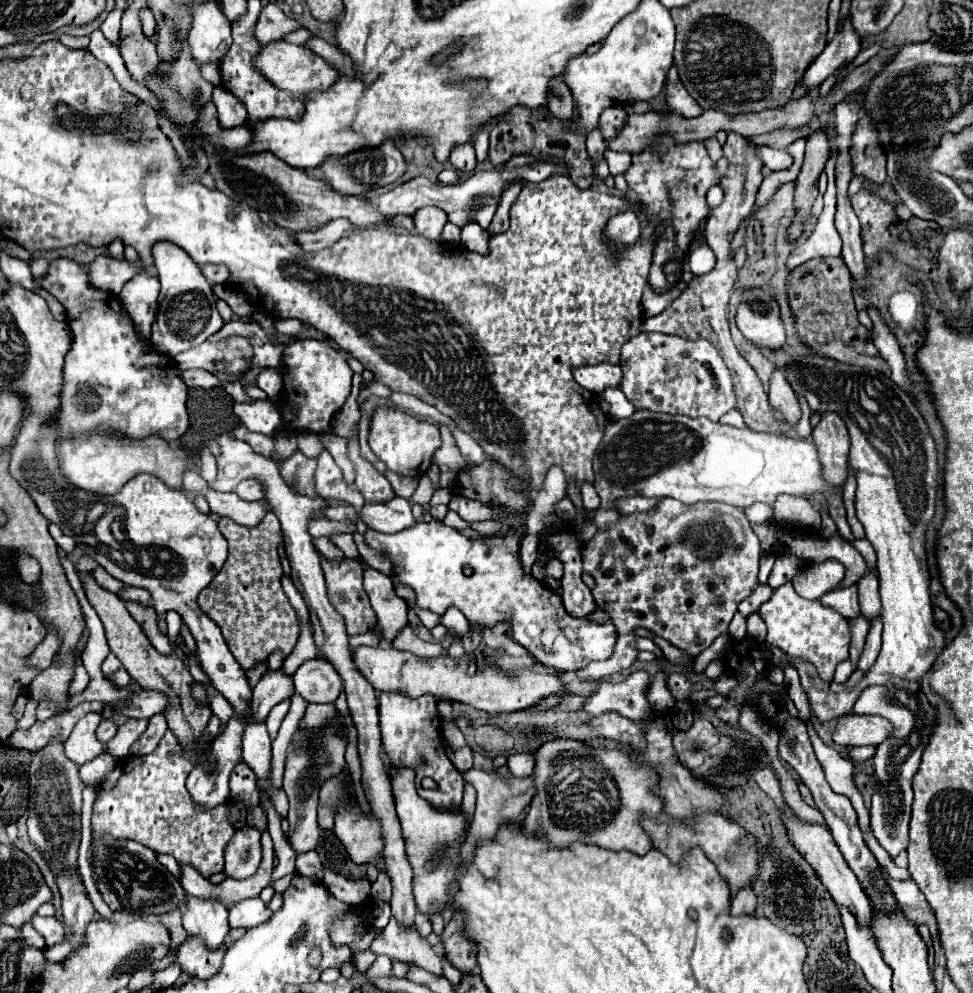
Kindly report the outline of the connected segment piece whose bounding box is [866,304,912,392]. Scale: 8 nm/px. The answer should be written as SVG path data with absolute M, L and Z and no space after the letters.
M868 304L868 316L874 324L872 328L872 340L874 340L874 346L880 350L882 358L888 362L890 370L892 370L892 380L906 392L912 390L912 380L908 376L908 370L906 370L906 362L904 362L904 354L900 350L900 344L896 340L896 336L892 334L892 330L888 328L888 324L884 322L884 318L880 316L878 308Z

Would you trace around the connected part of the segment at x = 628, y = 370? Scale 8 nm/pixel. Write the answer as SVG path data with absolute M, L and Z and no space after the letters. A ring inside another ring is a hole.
M642 332L624 344L620 366L624 372L620 390L638 410L684 414L718 422L720 416L736 408L730 370L714 344L704 338L688 340L684 336Z

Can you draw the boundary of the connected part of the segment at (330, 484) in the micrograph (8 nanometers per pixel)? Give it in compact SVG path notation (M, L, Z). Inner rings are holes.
M322 450L322 454L317 457L316 490L322 498L338 498L352 504L358 512L364 506L364 498L360 496L360 492L356 492L356 486L346 486L342 472L334 464L328 450Z

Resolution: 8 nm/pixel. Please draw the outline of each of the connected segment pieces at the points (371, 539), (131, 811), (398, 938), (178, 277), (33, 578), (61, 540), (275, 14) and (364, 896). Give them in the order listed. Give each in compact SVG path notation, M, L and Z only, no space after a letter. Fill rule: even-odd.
M431 520L430 522L417 521L408 532L400 532L396 536L388 536L382 532L376 532L372 528L366 530L364 534L366 544L376 550L378 556L382 556L384 560L388 560L394 568L394 576L398 578L398 582L410 586L416 592L416 608L420 610L430 610L434 614L444 614L450 606L456 606L472 624L490 624L494 626L500 620L510 618L512 620L512 638L524 646L528 652L532 652L536 656L538 662L558 670L558 672L568 672L568 670L578 670L584 668L584 664L592 662L592 660L604 660L612 654L612 648L616 644L616 630L614 626L608 624L592 624L588 620L578 620L572 618L564 606L558 594L554 594L554 590L542 586L542 582L538 582L532 576L524 576L522 574L522 564L518 558L518 546L522 540L522 530L516 530L514 534L508 534L506 538L480 538L480 540L470 540L464 534L449 528L439 520ZM464 566L472 568L472 574L466 576L462 572ZM548 628L554 628L556 634L548 634L548 640L544 642L544 632Z
M168 730L152 754L126 758L116 770L108 772L96 790L92 806L92 840L104 836L136 840L158 854L172 854L178 864L194 866L204 878L224 870L224 850L234 836L230 822L230 802L214 808L196 804L186 790L186 776L196 766L194 756L186 754L176 734Z
M392 916L382 938L378 938L376 942L370 944L374 954L386 954L390 958L402 960L402 962L416 962L418 966L422 966L424 970L442 974L442 966L440 966L440 956L436 954L436 950L430 946L430 942L420 936L420 932L408 926L400 926L396 922L396 918Z
M156 244L152 250L154 266L162 282L158 296L158 312L152 322L152 346L156 352L182 352L202 344L208 336L216 334L224 320L216 310L216 296L210 282L202 276L196 262L174 244Z
M20 554L20 556L16 558L16 564L18 564L18 572L20 572L20 576L24 578L24 582L28 582L28 584L38 582L40 566L36 566L36 562L34 562L32 558L28 558L28 556Z
M50 524L50 534L54 536L54 540L56 540L56 544L66 552L66 554L70 554L72 550L74 550L74 546L76 546L76 542L70 538L70 536L66 536L56 524Z
M268 2L260 14L258 26L256 26L256 38L262 46L274 44L284 40L286 34L302 28L302 24L296 18L288 18L274 2Z
M322 868L324 870L324 886L342 902L348 902L348 904L358 904L358 902L366 902L370 900L370 880L368 876L362 876L362 878L356 878L356 880L350 880L342 874L336 874L336 872L330 872L330 868Z

